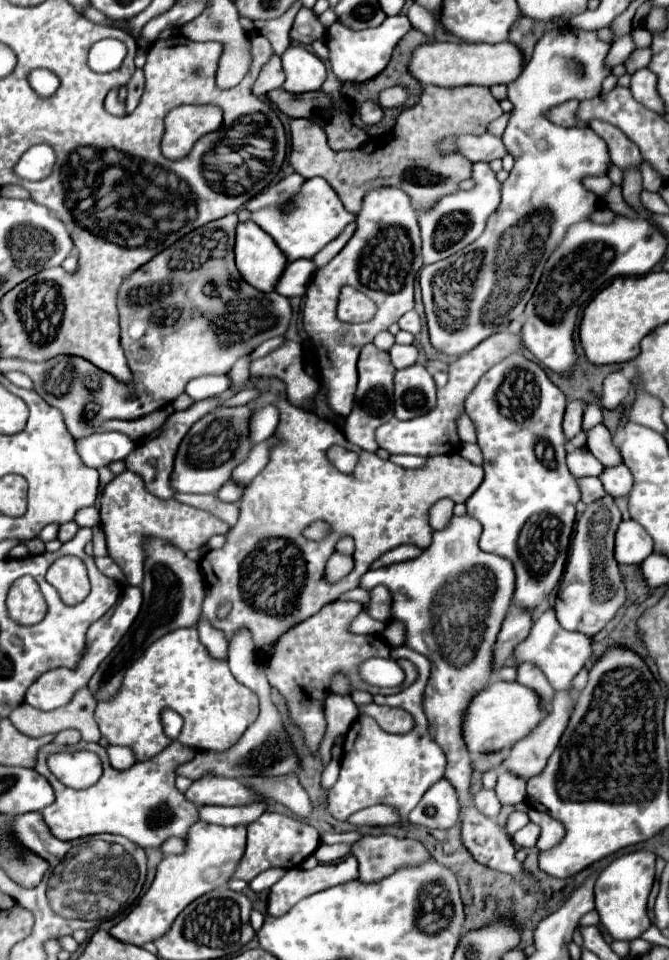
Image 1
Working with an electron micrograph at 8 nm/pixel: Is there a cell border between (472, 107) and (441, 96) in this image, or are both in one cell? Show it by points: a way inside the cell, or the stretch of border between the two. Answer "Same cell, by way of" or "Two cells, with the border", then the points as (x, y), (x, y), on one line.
Same cell, by way of (456, 108)

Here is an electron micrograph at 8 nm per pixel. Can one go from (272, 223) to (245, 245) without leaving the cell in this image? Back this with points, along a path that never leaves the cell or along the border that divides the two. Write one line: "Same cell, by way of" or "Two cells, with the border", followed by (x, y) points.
Two cells, with the border (250, 220), (253, 220), (254, 224), (257, 224), (258, 228), (262, 229), (262, 232), (267, 232), (273, 238), (274, 244), (277, 245)

